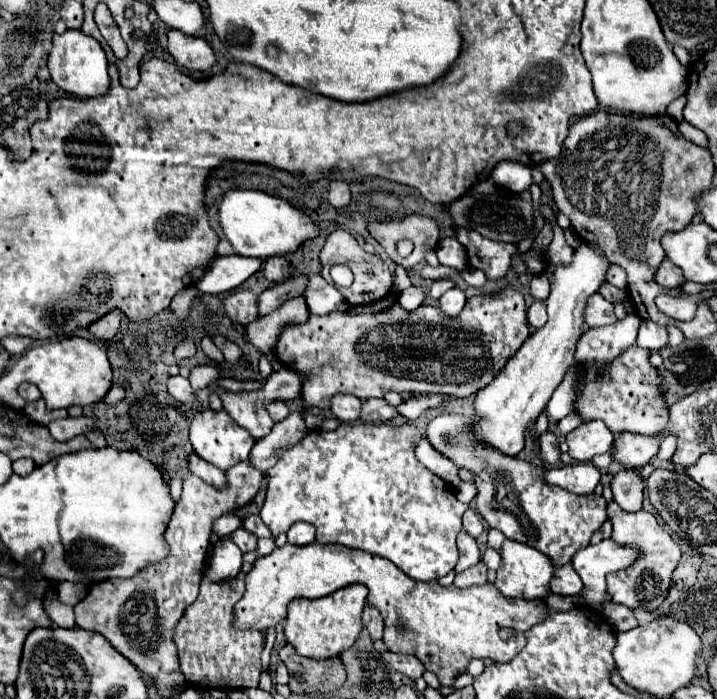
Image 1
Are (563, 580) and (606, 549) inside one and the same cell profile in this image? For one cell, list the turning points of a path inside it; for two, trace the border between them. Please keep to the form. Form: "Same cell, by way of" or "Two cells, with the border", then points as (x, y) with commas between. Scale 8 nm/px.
Two cells, with the border (571, 563), (573, 565), (573, 568), (575, 569), (575, 572), (579, 574), (581, 580), (583, 581), (583, 589), (580, 595)

